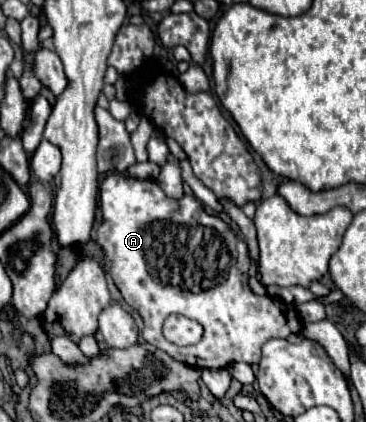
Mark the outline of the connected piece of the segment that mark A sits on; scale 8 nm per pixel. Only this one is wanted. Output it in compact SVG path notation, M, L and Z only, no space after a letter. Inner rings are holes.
M111 174L111 176L105 176L101 186L99 186L99 206L101 206L101 214L103 214L103 224L97 228L97 244L103 248L105 252L105 258L109 262L109 276L113 278L115 286L119 288L123 300L141 314L143 322L145 322L145 330L143 330L143 338L161 348L163 352L167 352L171 358L183 362L183 364L189 364L193 368L225 368L225 366L231 366L235 362L245 362L245 364L259 364L261 360L261 346L271 340L271 338L289 338L293 332L297 332L299 328L293 328L291 324L291 316L289 316L289 306L283 304L281 300L275 300L271 296L255 296L251 294L251 290L247 288L247 268L249 268L249 250L247 250L247 244L227 226L227 222L223 222L219 216L213 216L213 214L207 214L205 208L201 206L201 202L195 198L195 196L183 196L183 198L169 198L161 186L155 182L155 180L137 180L137 178L129 178L129 176L123 176L123 174ZM171 314L183 314L187 318L193 318L197 320L201 326L203 326L203 338L201 342L197 342L195 346L187 346L187 348L181 348L181 346L175 346L171 344L169 340L165 340L161 328L163 328L163 320Z

